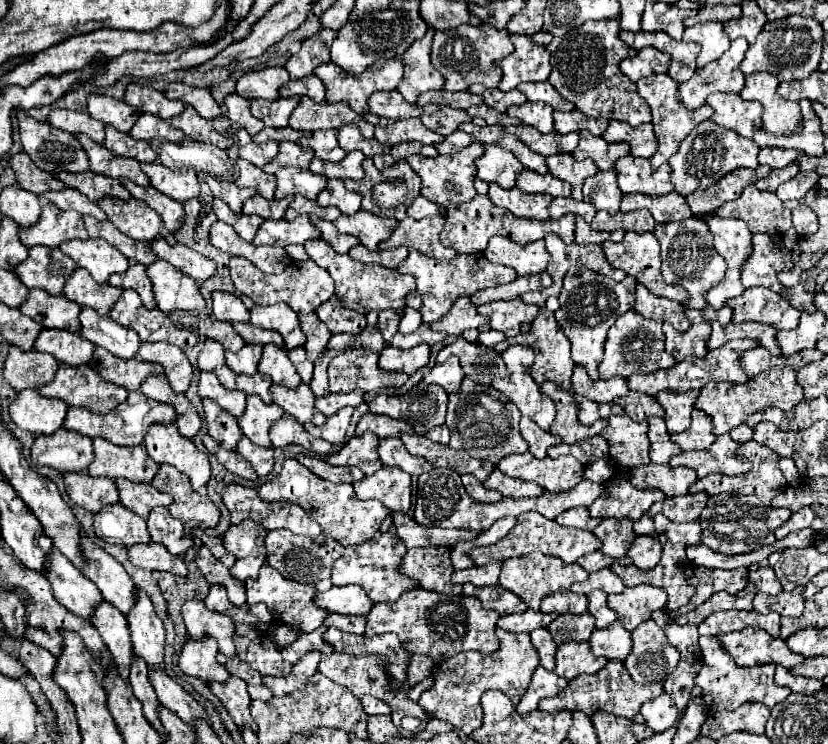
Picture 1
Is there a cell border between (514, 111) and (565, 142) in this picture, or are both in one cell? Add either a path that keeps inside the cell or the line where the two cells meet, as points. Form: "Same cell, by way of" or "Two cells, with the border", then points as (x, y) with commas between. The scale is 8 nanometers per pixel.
Two cells, with the border (517, 122), (533, 126), (534, 129), (539, 130), (539, 132), (542, 132), (543, 134), (548, 134), (549, 132), (554, 131)

